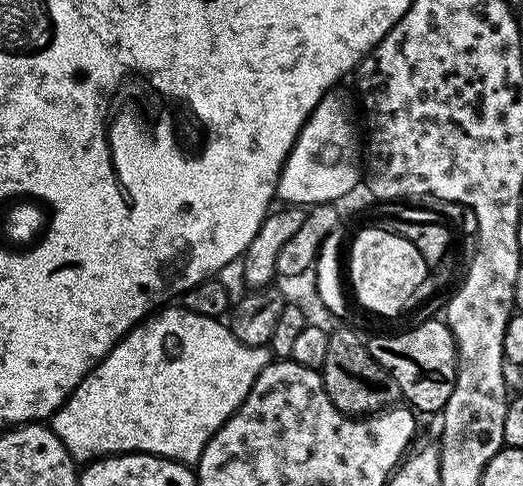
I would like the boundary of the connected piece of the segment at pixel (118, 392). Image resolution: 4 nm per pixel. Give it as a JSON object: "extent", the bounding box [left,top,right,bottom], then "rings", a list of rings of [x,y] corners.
{"extent":[49,307,269,465],"rings":[[[164,307],[162,310],[140,320],[123,339],[115,343],[111,353],[103,357],[99,365],[90,374],[84,376],[81,383],[76,386],[75,392],[69,394],[69,398],[52,414],[49,426],[57,434],[57,438],[61,438],[61,442],[70,450],[72,456],[76,458],[82,458],[82,456],[102,458],[129,452],[145,452],[149,456],[162,456],[164,460],[178,460],[181,464],[194,465],[201,458],[209,438],[213,438],[215,431],[239,409],[243,397],[249,394],[251,382],[259,377],[261,370],[267,368],[269,352],[266,347],[250,348],[245,346],[240,340],[236,340],[235,335],[229,331],[226,323],[213,318],[205,318],[201,314],[193,314],[189,308],[171,307]]]}

